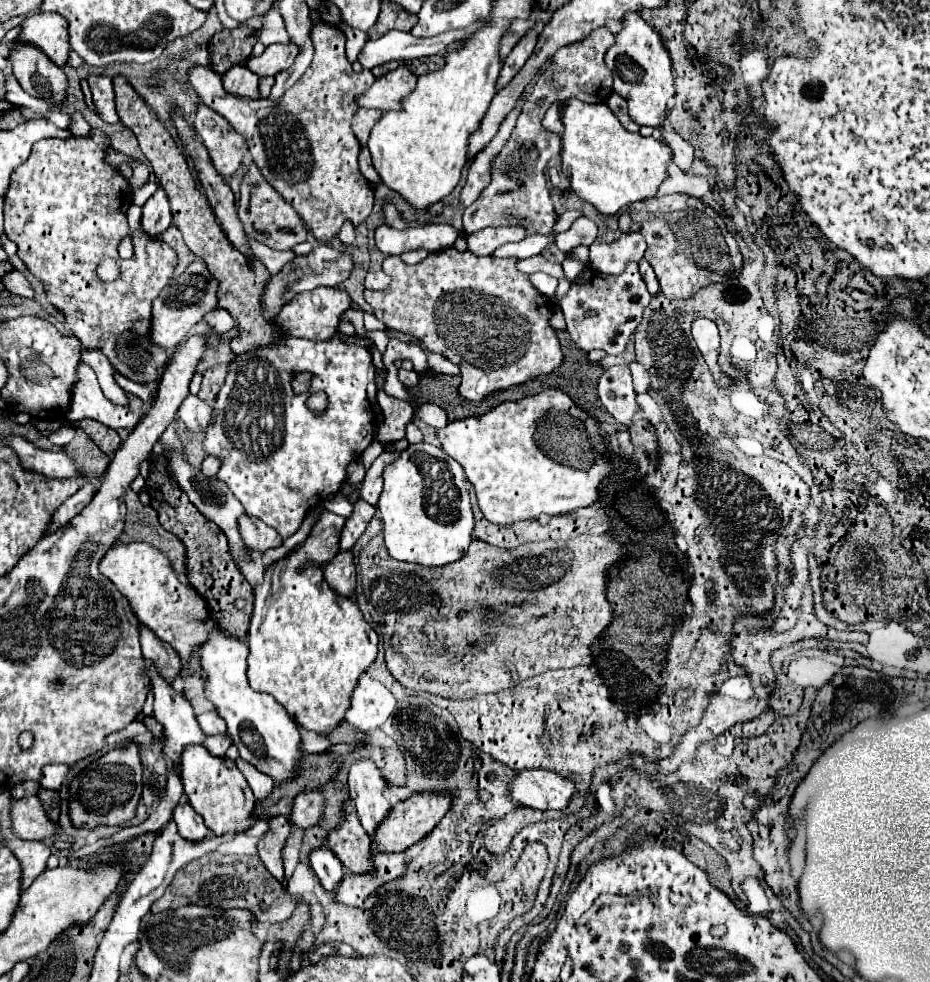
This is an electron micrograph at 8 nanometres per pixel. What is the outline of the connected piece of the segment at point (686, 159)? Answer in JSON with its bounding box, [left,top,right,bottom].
[660,128,694,170]

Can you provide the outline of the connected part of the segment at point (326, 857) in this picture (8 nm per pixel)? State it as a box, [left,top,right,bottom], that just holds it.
[310,848,344,894]

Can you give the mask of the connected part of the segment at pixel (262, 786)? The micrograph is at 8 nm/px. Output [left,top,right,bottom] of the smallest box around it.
[236,758,276,802]

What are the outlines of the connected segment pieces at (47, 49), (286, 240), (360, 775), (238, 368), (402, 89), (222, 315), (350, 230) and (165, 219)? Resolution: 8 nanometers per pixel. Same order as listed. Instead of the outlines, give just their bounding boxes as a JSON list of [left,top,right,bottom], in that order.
[[14,14,70,68],[238,164,308,250],[348,760,392,840],[204,336,376,538],[358,66,418,110],[206,308,236,334],[338,221,355,246],[142,188,172,236]]

